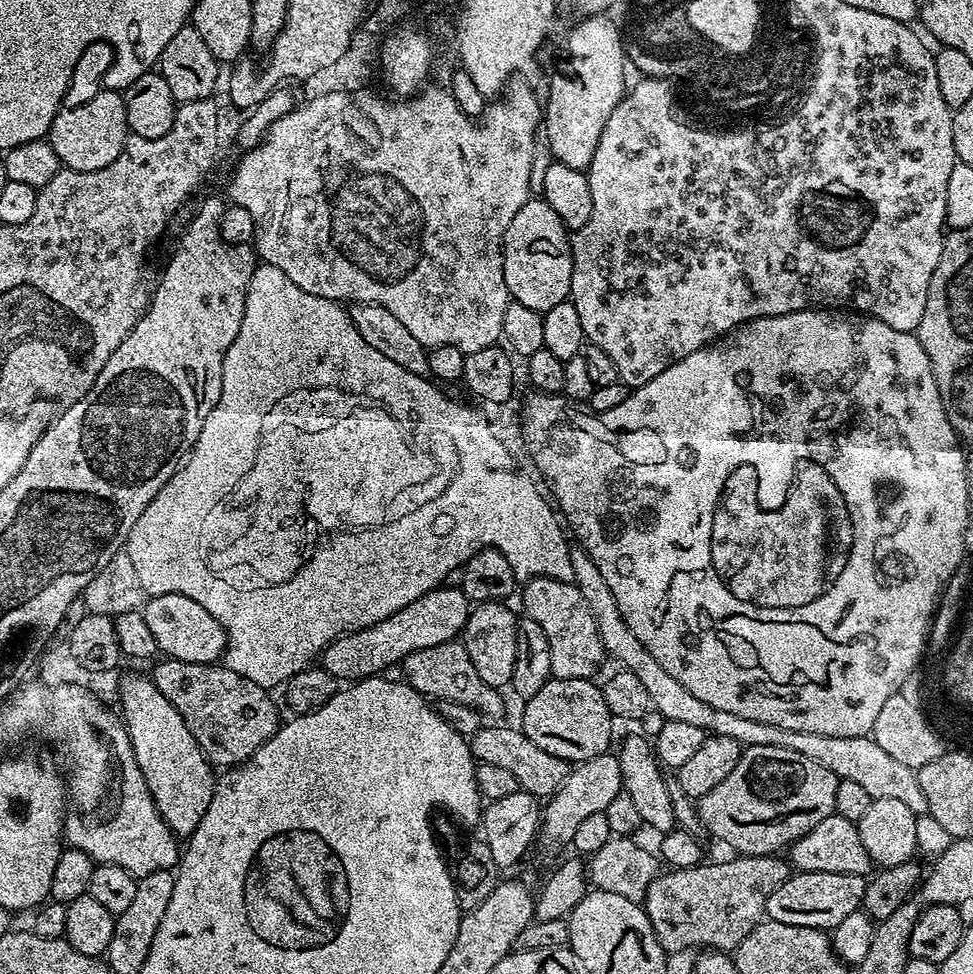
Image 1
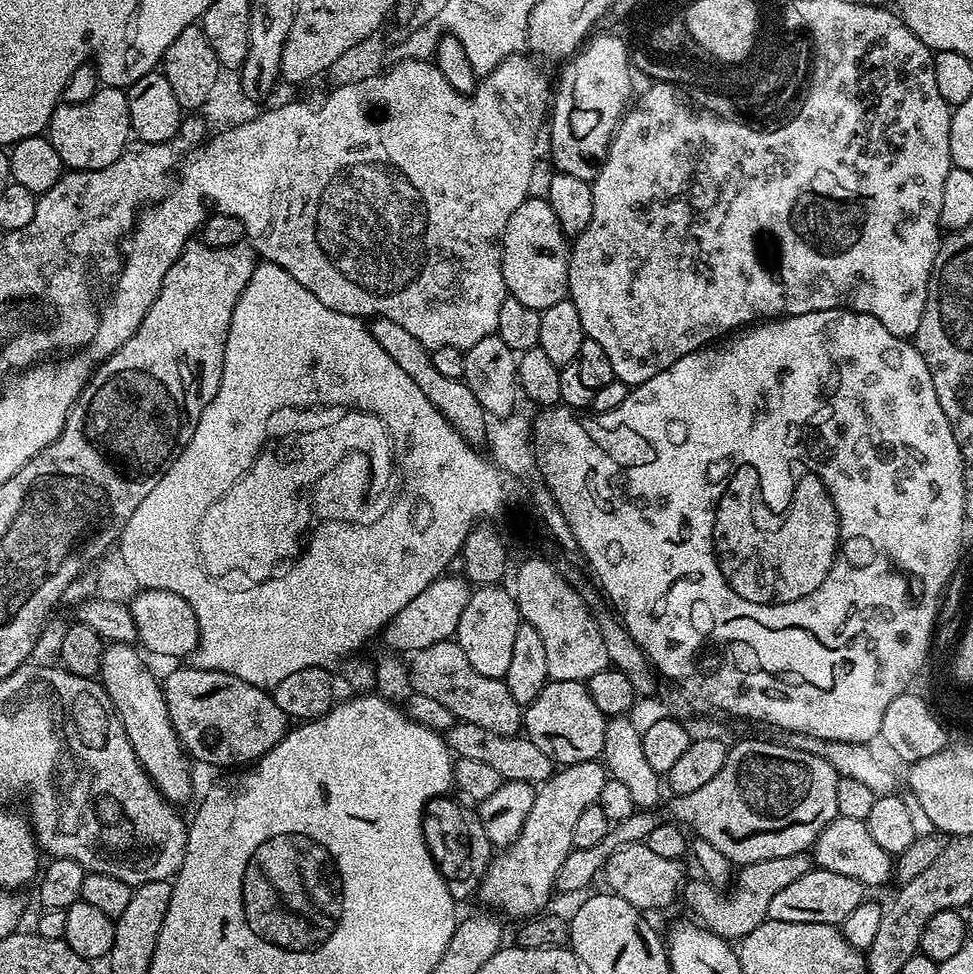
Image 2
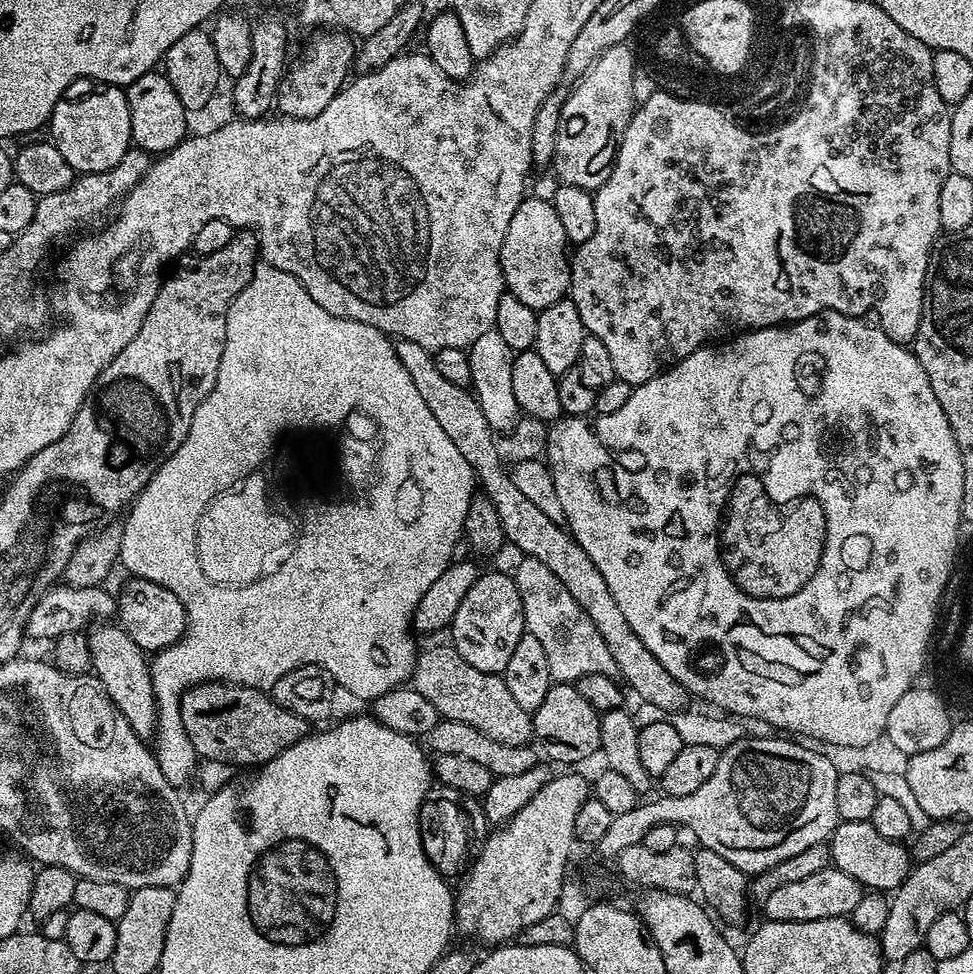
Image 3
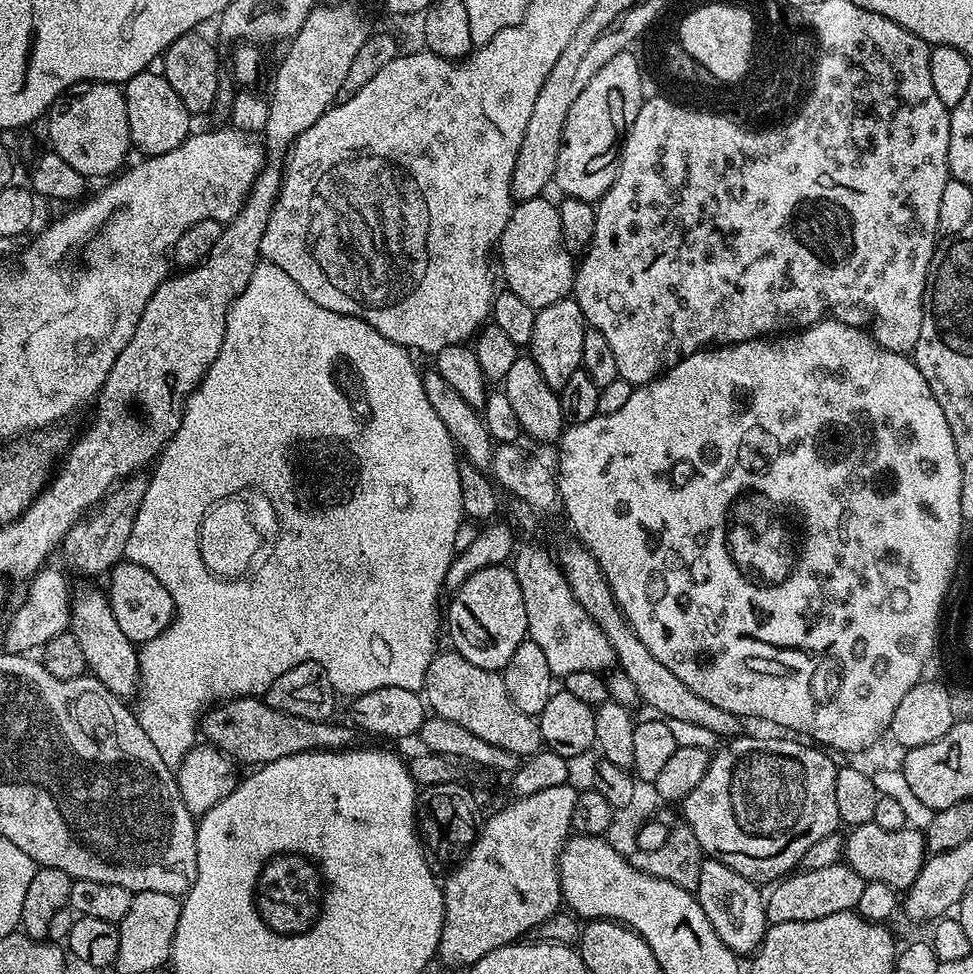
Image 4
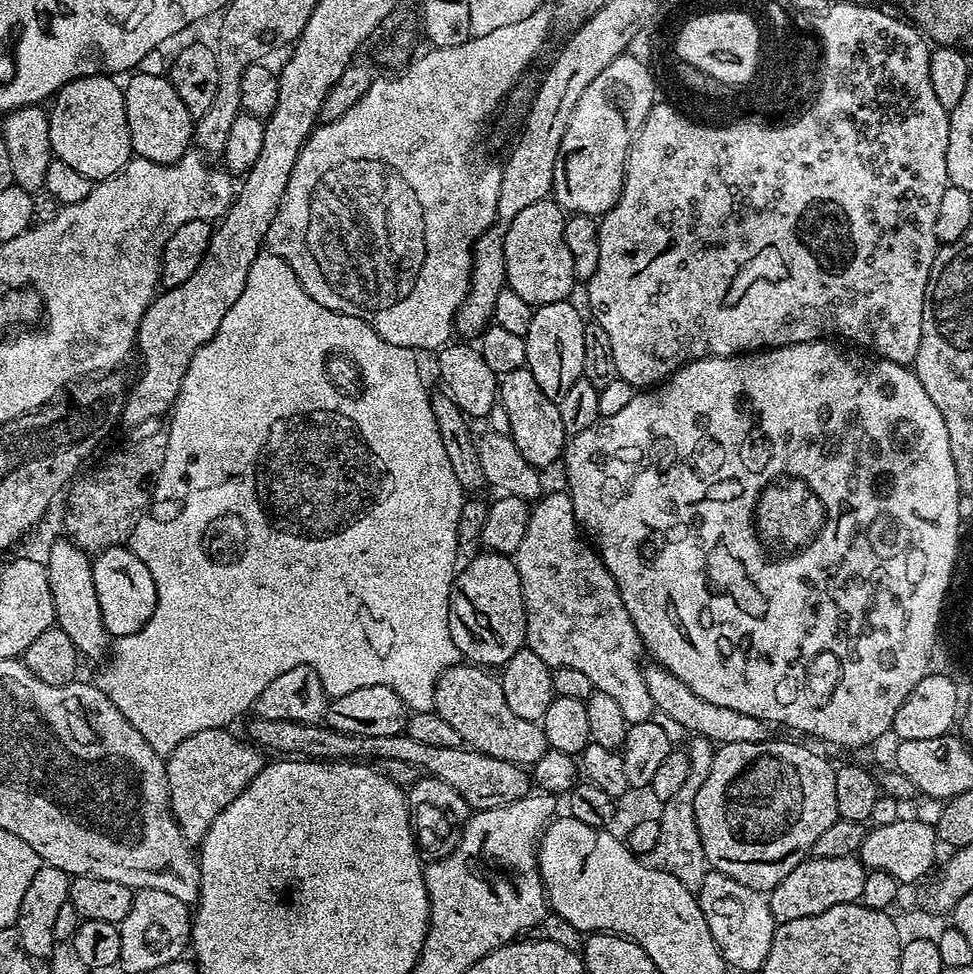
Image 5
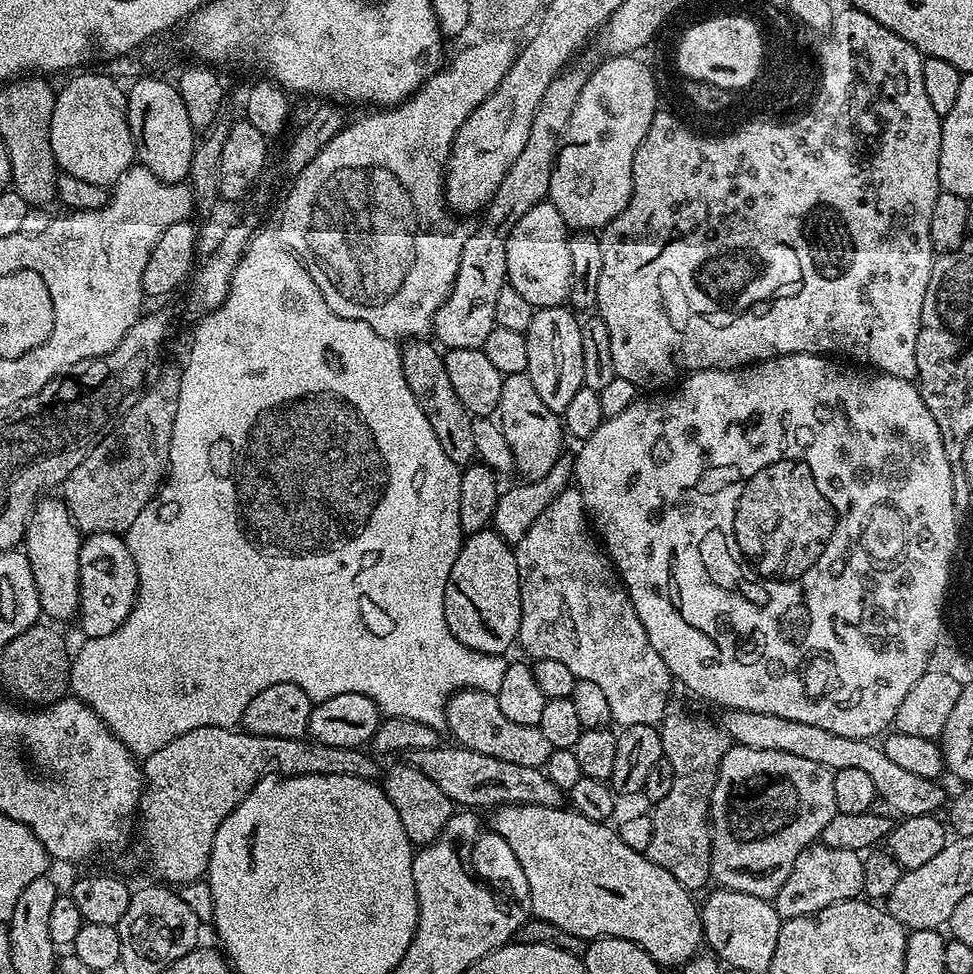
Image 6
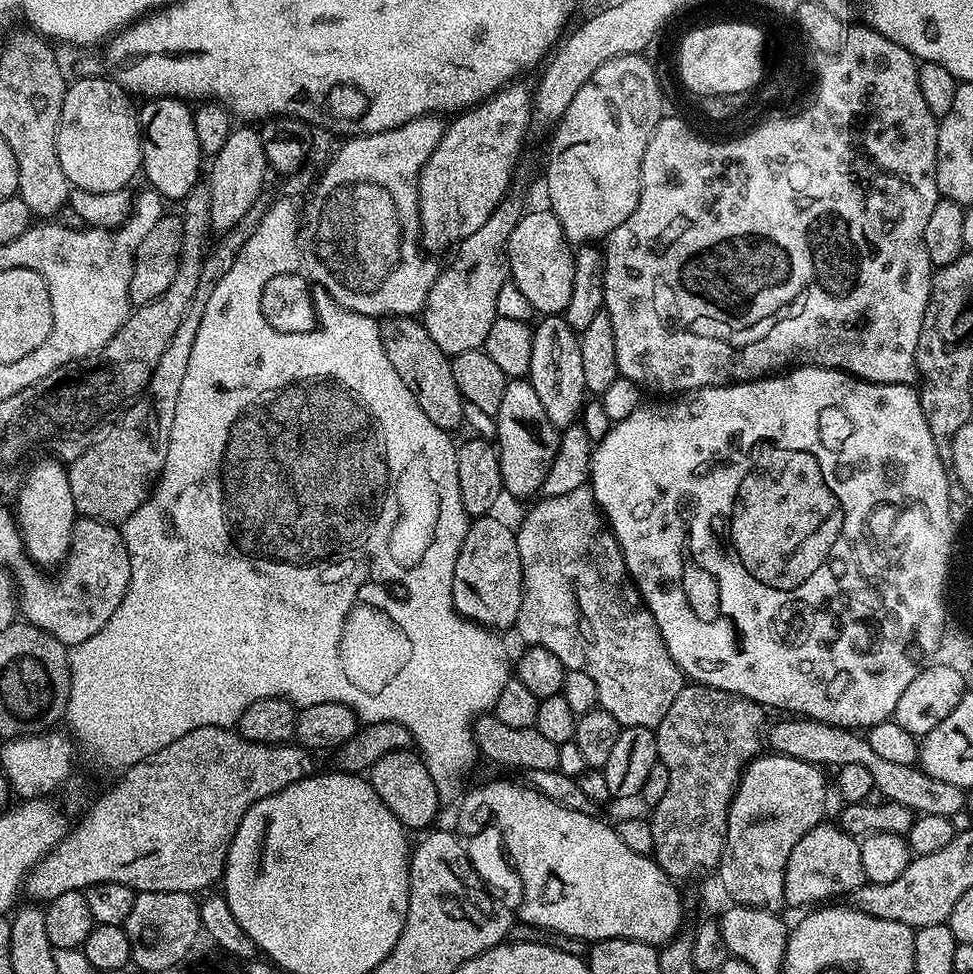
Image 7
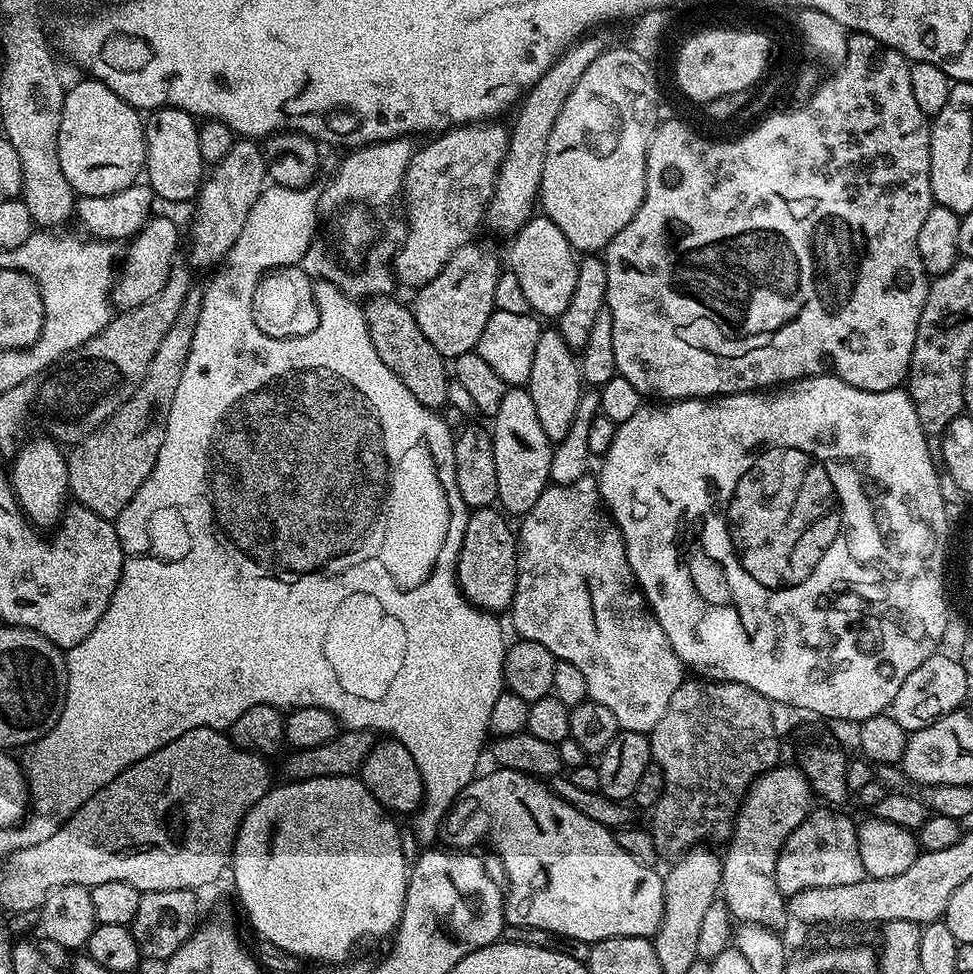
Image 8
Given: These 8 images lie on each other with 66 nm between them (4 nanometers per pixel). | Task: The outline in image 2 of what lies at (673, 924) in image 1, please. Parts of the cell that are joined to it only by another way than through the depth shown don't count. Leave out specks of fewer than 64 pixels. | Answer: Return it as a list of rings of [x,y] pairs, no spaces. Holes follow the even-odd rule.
[[[808,852],[786,854],[786,858],[766,858],[762,862],[743,865],[735,873],[734,883],[727,890],[721,890],[704,878],[699,878],[693,884],[692,881],[685,883],[682,900],[688,903],[689,910],[693,912],[691,915],[703,927],[709,928],[729,942],[739,942],[769,919],[768,911],[774,894],[790,886],[790,882],[798,882],[802,874],[813,871],[813,868],[814,861]]]

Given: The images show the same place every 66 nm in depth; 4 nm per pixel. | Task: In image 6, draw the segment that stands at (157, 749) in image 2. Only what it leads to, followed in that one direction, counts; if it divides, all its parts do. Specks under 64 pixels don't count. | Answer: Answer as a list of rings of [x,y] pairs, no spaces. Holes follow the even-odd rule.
[[[41,499],[32,511],[32,516],[28,520],[28,528],[24,531],[22,541],[23,551],[30,562],[30,570],[34,574],[36,589],[40,595],[41,613],[49,621],[68,620],[77,615],[80,606],[80,545],[82,543],[82,533],[79,528],[72,522],[72,515],[68,512],[68,505],[63,499],[48,500]]]

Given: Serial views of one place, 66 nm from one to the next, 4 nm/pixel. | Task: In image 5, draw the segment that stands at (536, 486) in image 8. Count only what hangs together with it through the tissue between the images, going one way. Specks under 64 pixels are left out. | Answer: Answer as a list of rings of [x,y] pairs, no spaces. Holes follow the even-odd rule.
[[[525,366],[503,373],[498,380],[498,398],[504,408],[508,427],[506,432],[522,457],[531,467],[545,470],[563,457],[566,447],[566,433],[562,426],[559,405],[539,389],[538,382]]]

